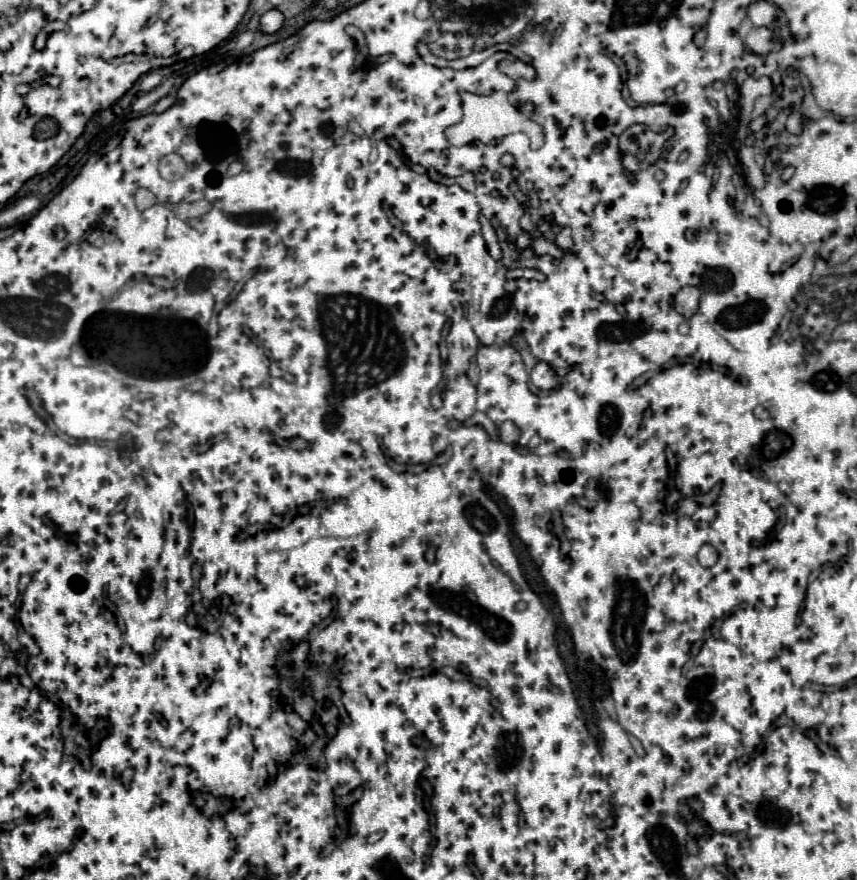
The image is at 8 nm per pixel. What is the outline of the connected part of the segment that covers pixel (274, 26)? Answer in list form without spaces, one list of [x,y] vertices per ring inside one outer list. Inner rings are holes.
[[[273,9],[273,11],[267,11],[263,17],[261,17],[261,31],[263,33],[275,33],[277,29],[281,29],[283,25],[283,15],[281,11]]]

